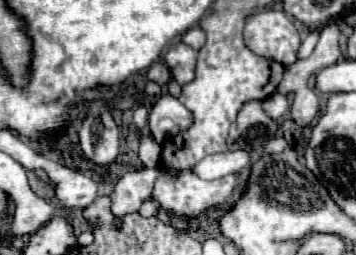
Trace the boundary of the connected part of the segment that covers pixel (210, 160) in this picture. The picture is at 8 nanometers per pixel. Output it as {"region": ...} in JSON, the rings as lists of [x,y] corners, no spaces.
{"region":[[[229,151],[229,153],[217,153],[209,155],[203,161],[197,163],[195,173],[201,179],[219,179],[229,173],[239,173],[241,169],[251,165],[251,153],[249,151]]]}

